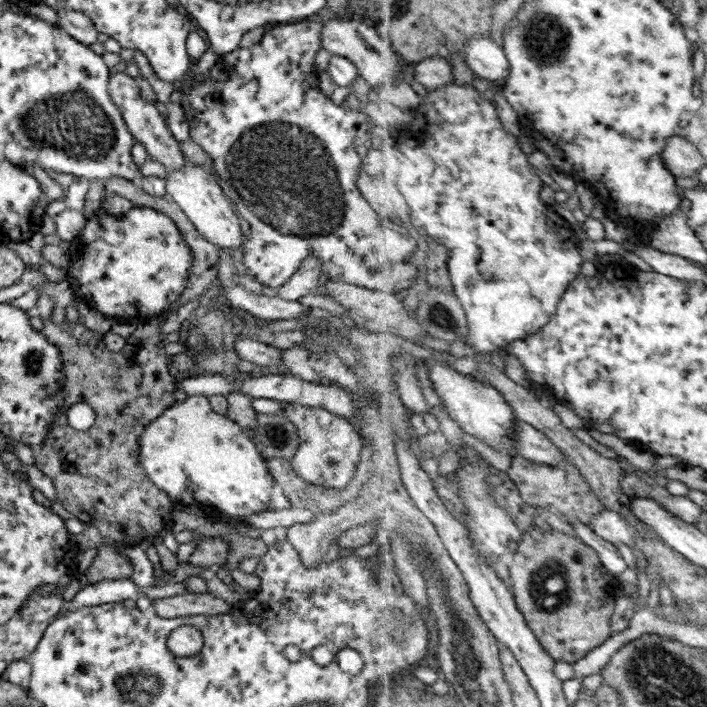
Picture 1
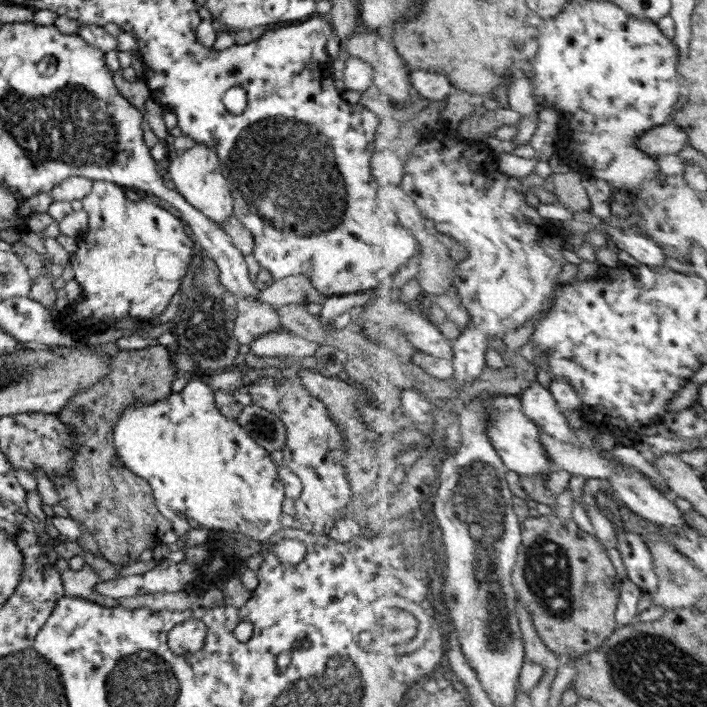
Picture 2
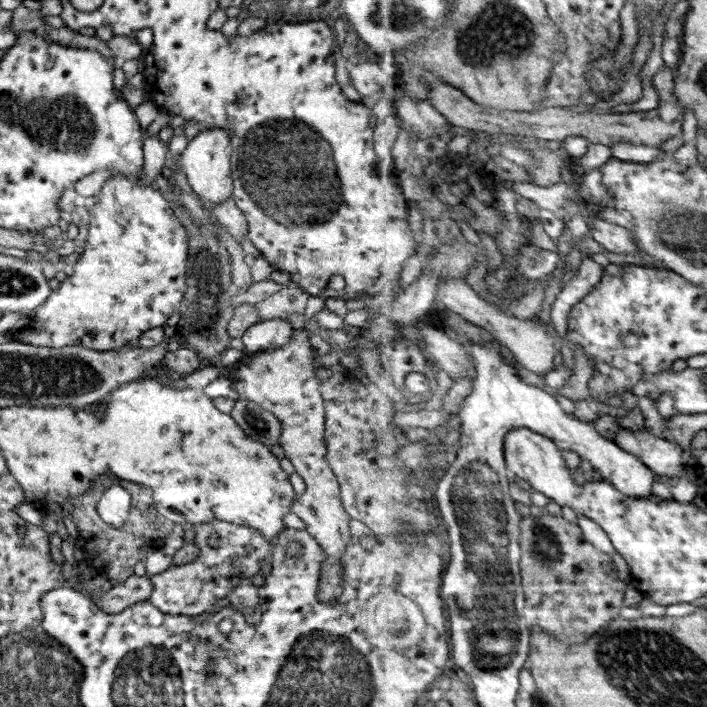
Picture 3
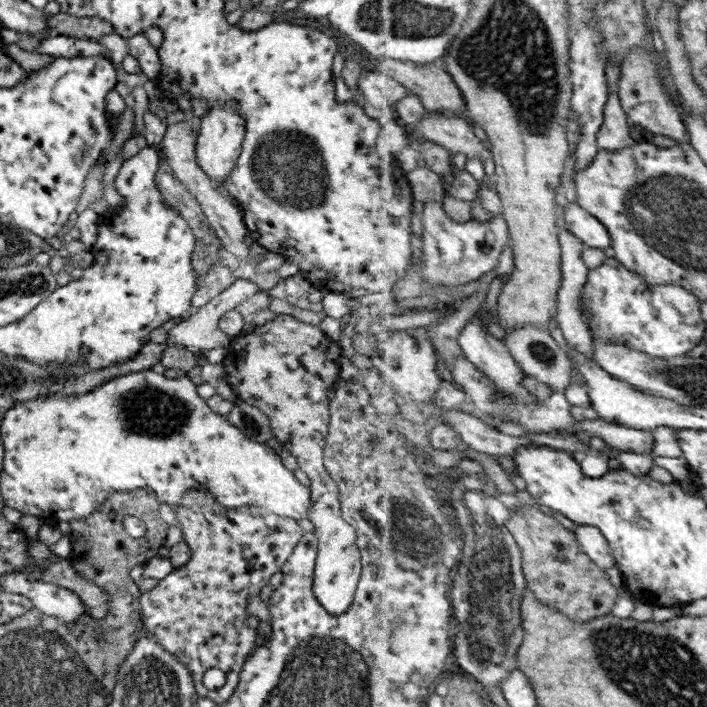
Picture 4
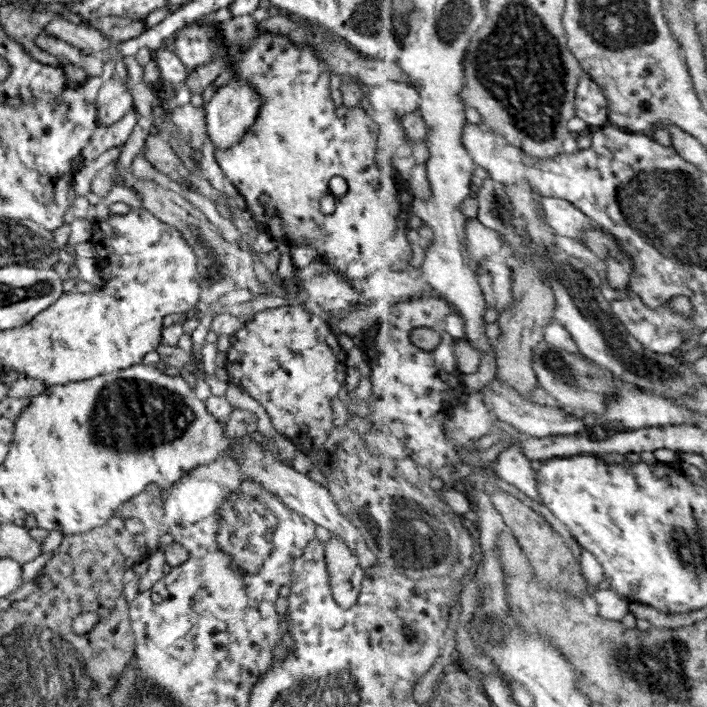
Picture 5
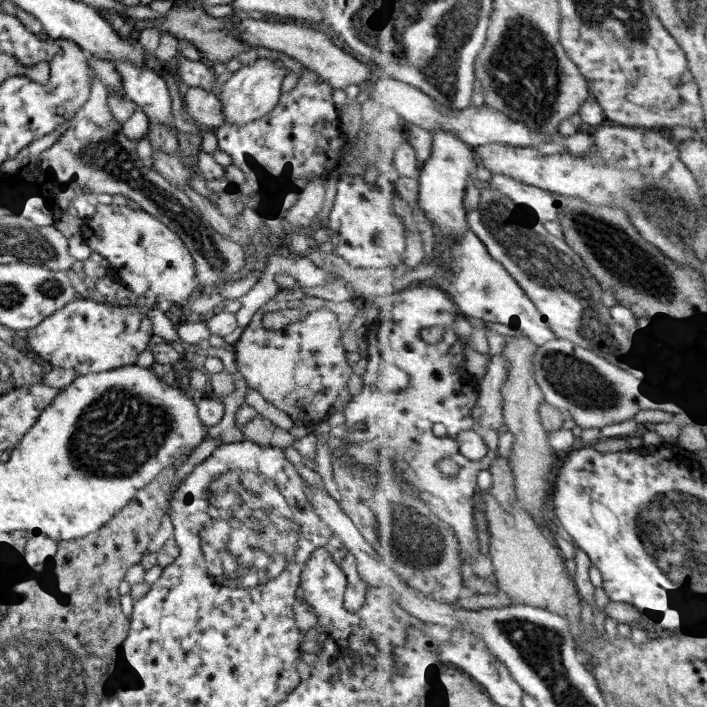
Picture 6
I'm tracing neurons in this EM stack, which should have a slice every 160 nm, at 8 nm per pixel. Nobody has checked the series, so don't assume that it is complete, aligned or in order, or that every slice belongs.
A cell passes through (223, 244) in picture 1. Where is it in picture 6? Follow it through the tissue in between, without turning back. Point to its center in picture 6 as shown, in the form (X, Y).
(251, 92)

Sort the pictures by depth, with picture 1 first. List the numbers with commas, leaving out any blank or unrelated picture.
1, 2, 3, 4, 5, 6

